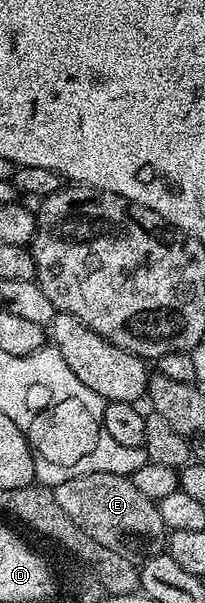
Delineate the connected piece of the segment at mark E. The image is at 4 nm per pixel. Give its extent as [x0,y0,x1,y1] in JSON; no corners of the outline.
[53,473,168,563]

